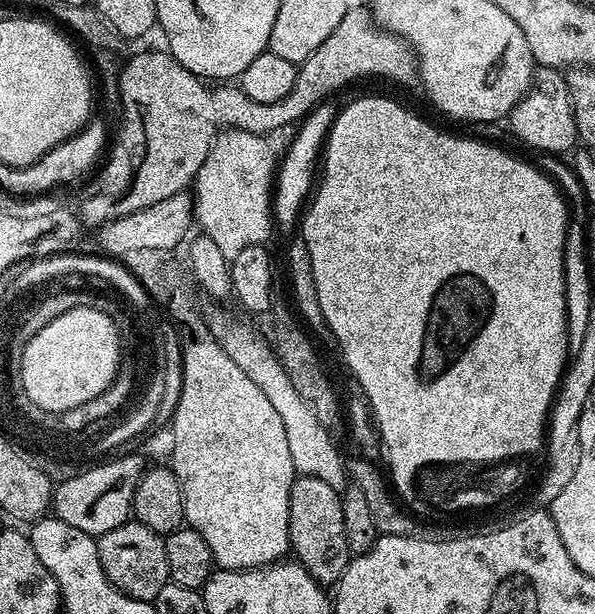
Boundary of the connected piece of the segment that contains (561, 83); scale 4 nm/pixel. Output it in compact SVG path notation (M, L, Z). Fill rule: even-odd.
M539 66L536 71L536 86L527 91L522 100L510 110L509 123L520 142L527 143L538 151L568 150L579 136L565 74L553 67Z

